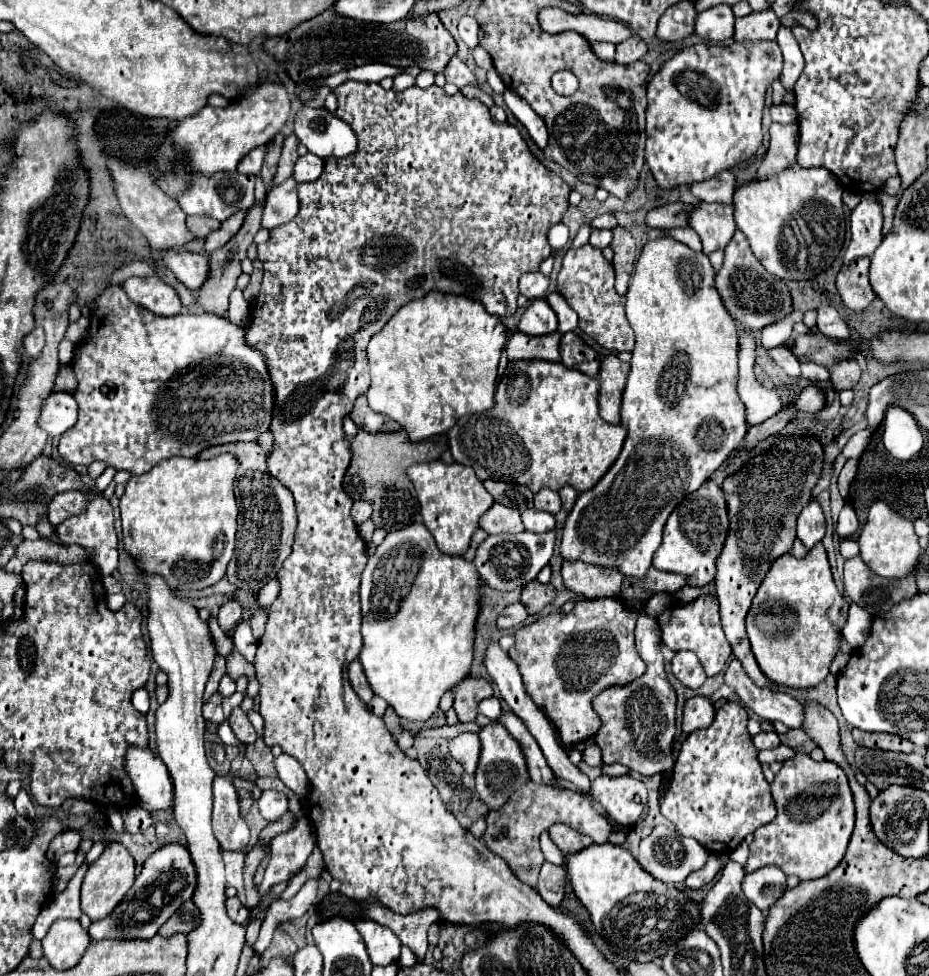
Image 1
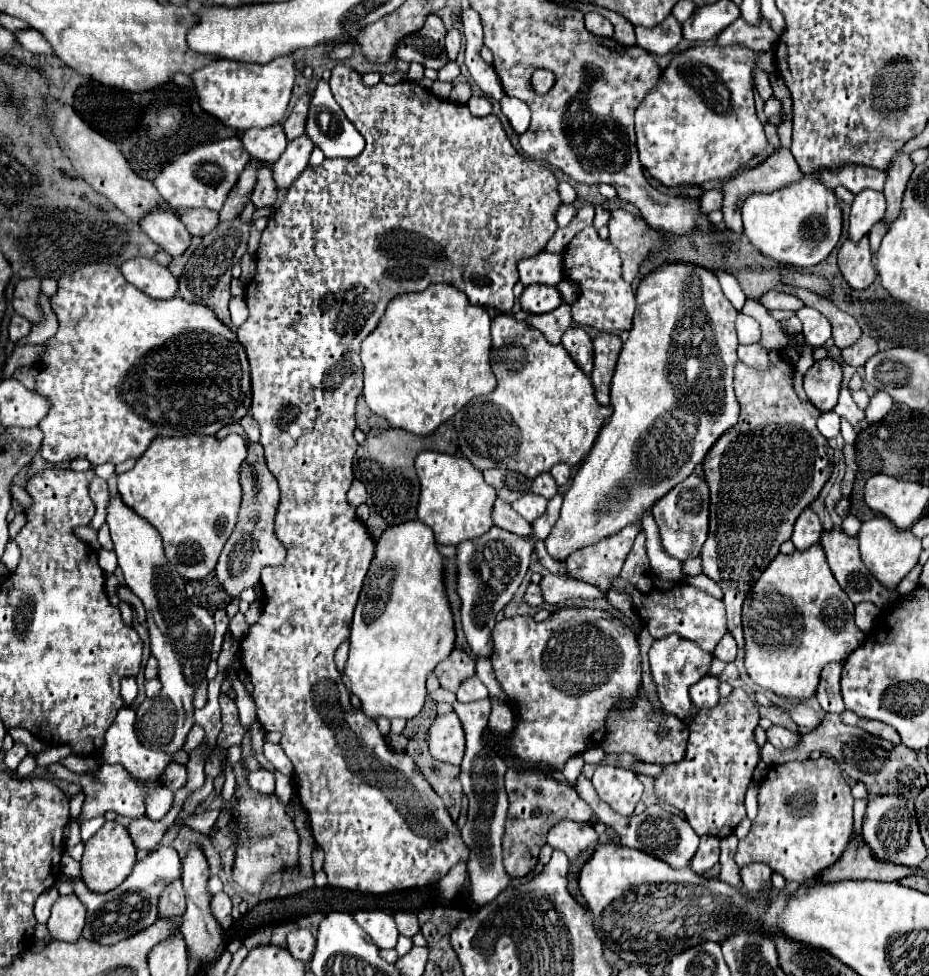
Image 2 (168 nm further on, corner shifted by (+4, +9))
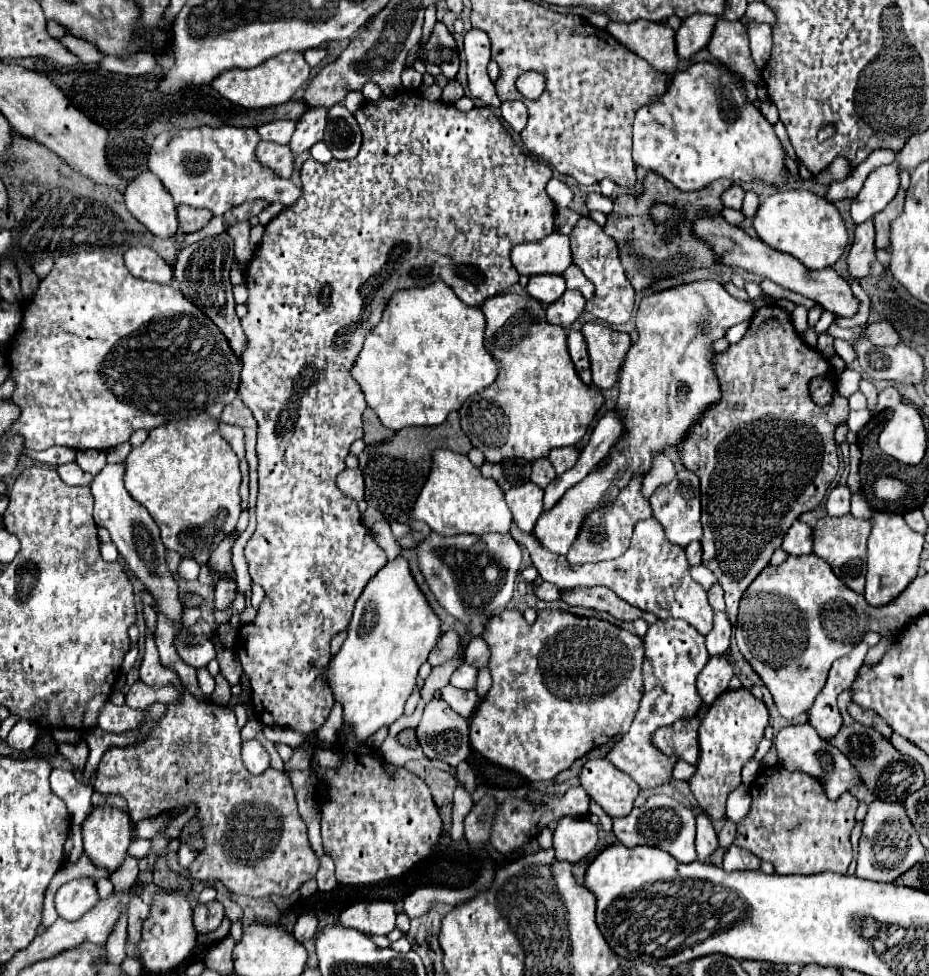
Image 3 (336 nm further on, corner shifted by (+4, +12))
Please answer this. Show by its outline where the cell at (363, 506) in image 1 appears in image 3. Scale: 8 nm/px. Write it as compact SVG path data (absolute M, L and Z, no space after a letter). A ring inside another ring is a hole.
M354 468L354 470L344 470L340 476L338 476L338 488L354 498L354 500L362 500L364 498L364 478L362 478L362 472L360 468Z

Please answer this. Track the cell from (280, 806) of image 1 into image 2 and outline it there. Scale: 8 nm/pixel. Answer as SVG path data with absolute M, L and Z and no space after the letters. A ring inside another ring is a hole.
M258 769L248 775L248 783L258 793L274 793L274 773L268 769Z

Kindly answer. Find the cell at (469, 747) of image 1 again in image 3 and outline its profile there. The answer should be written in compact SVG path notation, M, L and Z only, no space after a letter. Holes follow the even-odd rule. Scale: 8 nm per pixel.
M442 698L426 704L416 734L420 748L430 760L440 760L456 768L470 754L468 720L454 714Z

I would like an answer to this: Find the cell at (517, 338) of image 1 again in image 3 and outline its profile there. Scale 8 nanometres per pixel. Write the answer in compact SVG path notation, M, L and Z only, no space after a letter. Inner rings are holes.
M566 290L562 298L558 298L554 304L548 306L546 310L546 320L552 326L562 326L570 328L570 324L584 312L584 296L576 290Z

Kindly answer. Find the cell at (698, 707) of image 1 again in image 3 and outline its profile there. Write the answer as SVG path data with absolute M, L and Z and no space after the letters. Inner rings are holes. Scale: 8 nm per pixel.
M712 656L712 660L704 666L696 682L698 694L702 696L706 706L710 706L722 692L728 690L728 682L732 676L734 676L734 670L730 660L726 656Z

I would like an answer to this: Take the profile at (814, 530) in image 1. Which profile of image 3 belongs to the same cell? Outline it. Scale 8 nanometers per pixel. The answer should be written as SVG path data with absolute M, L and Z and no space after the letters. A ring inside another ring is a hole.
M798 520L794 522L794 526L784 534L784 542L782 548L792 554L792 556L802 556L802 554L810 554L812 552L812 528Z

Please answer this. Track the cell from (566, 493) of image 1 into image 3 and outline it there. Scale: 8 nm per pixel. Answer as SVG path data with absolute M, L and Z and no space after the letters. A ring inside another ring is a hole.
M568 446L568 448L558 448L558 450L552 450L552 452L550 452L548 460L552 462L556 474L560 476L560 474L564 474L566 470L570 470L570 468L576 464L576 460L578 460L578 450L572 448L572 446Z

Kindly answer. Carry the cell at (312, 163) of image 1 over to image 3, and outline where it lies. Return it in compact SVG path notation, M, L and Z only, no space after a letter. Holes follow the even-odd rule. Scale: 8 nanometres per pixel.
M324 142L314 144L314 146L310 148L310 154L312 154L312 158L318 160L318 162L330 162L330 160L332 160L332 154L330 154L330 150L326 148Z

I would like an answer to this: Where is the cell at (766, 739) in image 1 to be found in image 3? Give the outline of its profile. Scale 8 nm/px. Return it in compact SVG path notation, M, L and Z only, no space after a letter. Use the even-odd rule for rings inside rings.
M800 724L800 726L786 726L776 734L774 746L778 750L778 762L782 768L790 770L790 772L806 772L814 778L818 778L820 782L824 782L826 794L830 798L838 798L842 792L850 790L852 784L860 782L858 772L854 770L854 766L850 766L850 760L834 746L826 744L816 730L810 724Z

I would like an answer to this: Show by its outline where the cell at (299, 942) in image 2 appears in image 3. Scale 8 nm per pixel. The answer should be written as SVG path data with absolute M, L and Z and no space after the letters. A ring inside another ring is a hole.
M302 914L294 924L294 938L298 942L310 940L318 932L318 918L314 914Z

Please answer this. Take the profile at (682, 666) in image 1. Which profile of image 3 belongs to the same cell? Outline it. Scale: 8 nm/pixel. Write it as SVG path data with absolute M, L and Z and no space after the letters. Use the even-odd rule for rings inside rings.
M656 620L644 636L644 696L632 728L614 744L608 752L608 760L622 772L630 774L640 788L656 788L666 784L676 764L676 758L666 758L658 748L652 746L652 734L660 726L674 724L680 718L694 718L702 698L696 690L696 676L702 672L710 654L704 644L704 636L698 634L688 622L682 620Z

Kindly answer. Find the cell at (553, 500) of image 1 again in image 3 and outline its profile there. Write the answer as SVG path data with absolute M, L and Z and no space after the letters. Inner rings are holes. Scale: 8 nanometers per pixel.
M540 458L532 462L532 482L540 488L546 488L556 478L556 472L548 458Z

